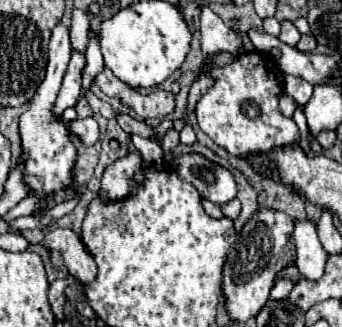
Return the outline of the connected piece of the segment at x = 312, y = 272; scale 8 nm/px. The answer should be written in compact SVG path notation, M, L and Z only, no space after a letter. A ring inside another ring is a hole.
M302 219L294 223L294 243L296 243L296 265L306 275L306 279L320 279L326 265L326 249L316 235L316 223Z

